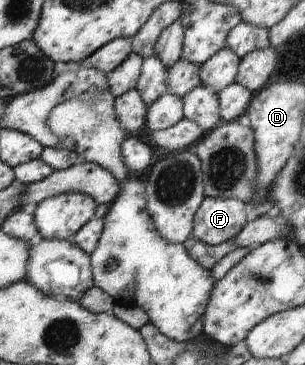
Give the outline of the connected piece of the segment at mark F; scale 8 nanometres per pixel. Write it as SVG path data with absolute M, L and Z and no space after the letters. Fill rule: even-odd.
M205 197L195 213L192 236L210 245L234 240L248 222L246 206L237 199Z

